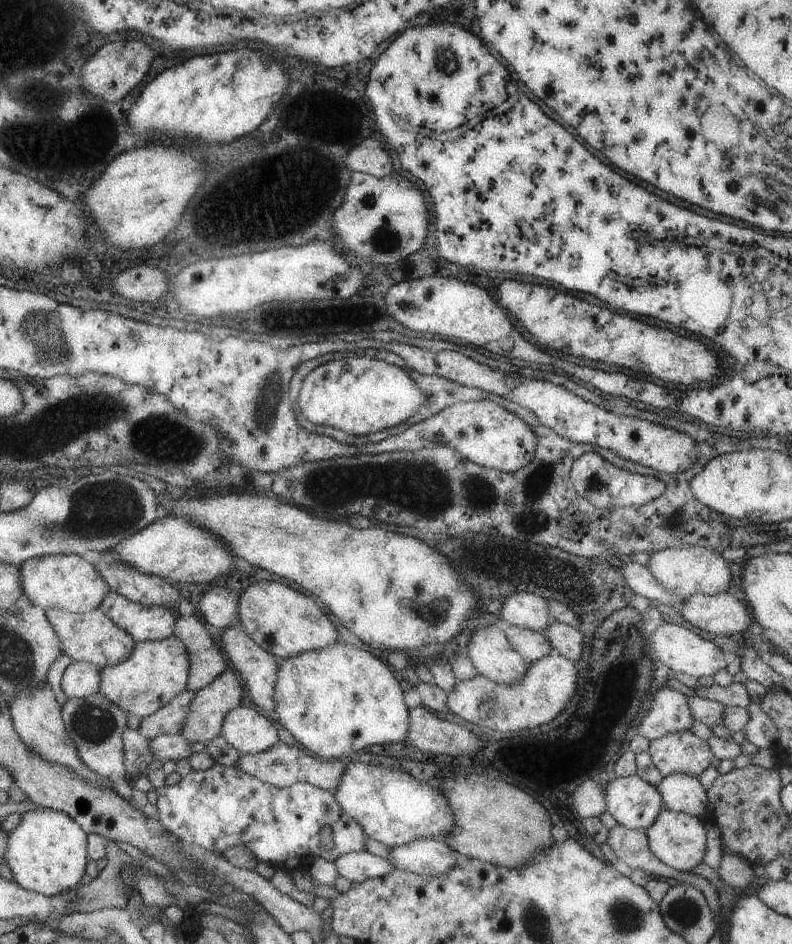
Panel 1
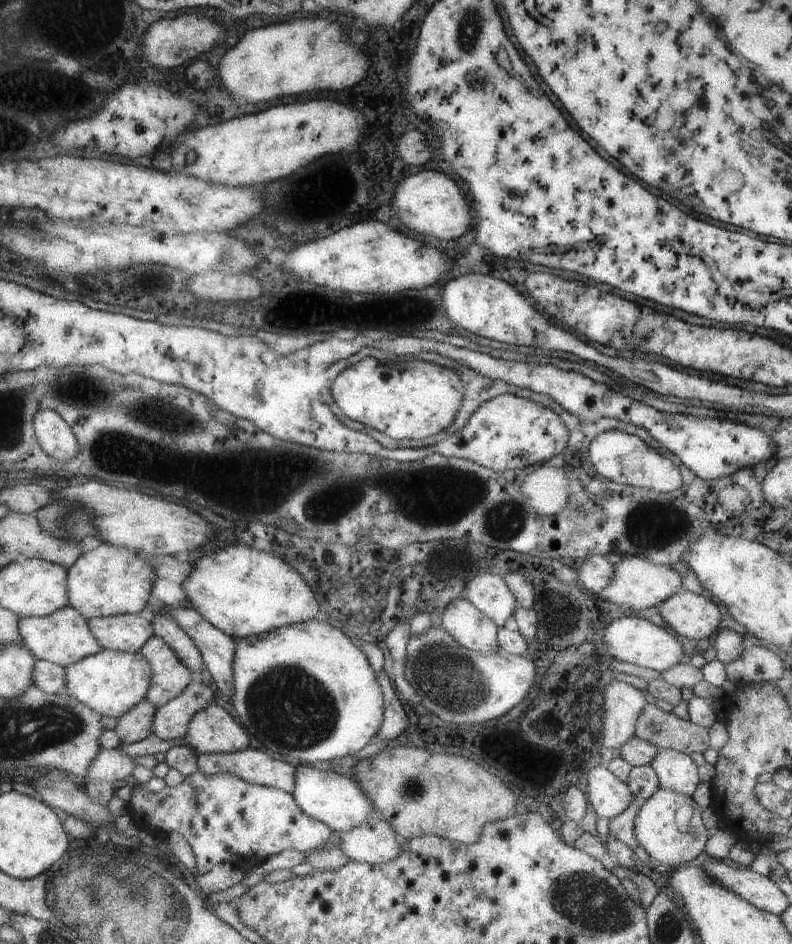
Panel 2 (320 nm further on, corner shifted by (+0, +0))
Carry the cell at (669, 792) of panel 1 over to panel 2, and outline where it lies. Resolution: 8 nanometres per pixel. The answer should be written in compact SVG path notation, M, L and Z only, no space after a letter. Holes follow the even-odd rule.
M658 748L650 764L658 778L658 786L691 797L699 780L697 767L685 753Z

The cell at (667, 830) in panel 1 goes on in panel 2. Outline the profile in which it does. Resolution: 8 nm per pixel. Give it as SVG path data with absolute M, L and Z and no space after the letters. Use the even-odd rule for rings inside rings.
M658 787L650 797L641 802L641 806L634 816L634 837L637 839L638 845L645 850L655 864L660 863L665 864L665 866L676 867L679 864L695 863L703 858L706 840L712 834L704 825L700 814L701 809L690 796Z

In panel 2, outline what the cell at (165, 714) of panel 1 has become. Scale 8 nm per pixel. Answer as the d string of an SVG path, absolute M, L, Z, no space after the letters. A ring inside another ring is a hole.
M145 699L124 714L116 726L120 740L126 745L130 745L153 734L153 721L158 708Z

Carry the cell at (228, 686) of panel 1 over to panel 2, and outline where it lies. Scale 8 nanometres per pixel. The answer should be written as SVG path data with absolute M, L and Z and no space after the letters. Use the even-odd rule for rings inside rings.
M199 679L191 684L171 702L159 707L153 721L153 734L166 741L183 739L189 723L215 698L215 692Z

